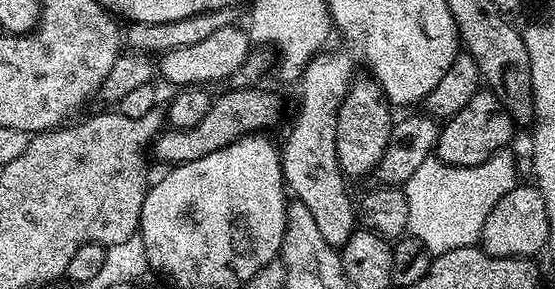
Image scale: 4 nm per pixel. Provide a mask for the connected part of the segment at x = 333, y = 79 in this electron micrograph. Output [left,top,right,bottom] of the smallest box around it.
[280,52,356,247]

